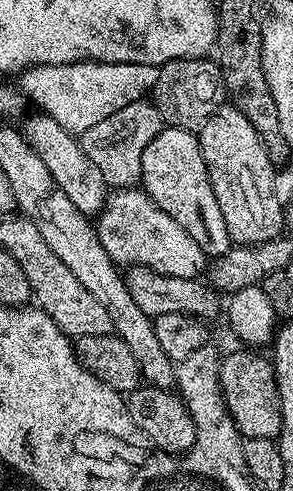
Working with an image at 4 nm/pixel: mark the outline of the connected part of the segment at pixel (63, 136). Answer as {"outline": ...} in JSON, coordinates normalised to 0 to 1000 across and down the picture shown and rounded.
{"outline":[[[119,228],[119,234],[99,238],[82,257],[72,257],[72,271],[89,291],[160,338],[177,367],[215,387],[229,403],[253,411],[259,424],[300,440],[334,438],[355,424],[372,381],[338,348],[338,338],[328,338],[280,305],[273,287],[218,265],[201,248],[143,228]]]}

